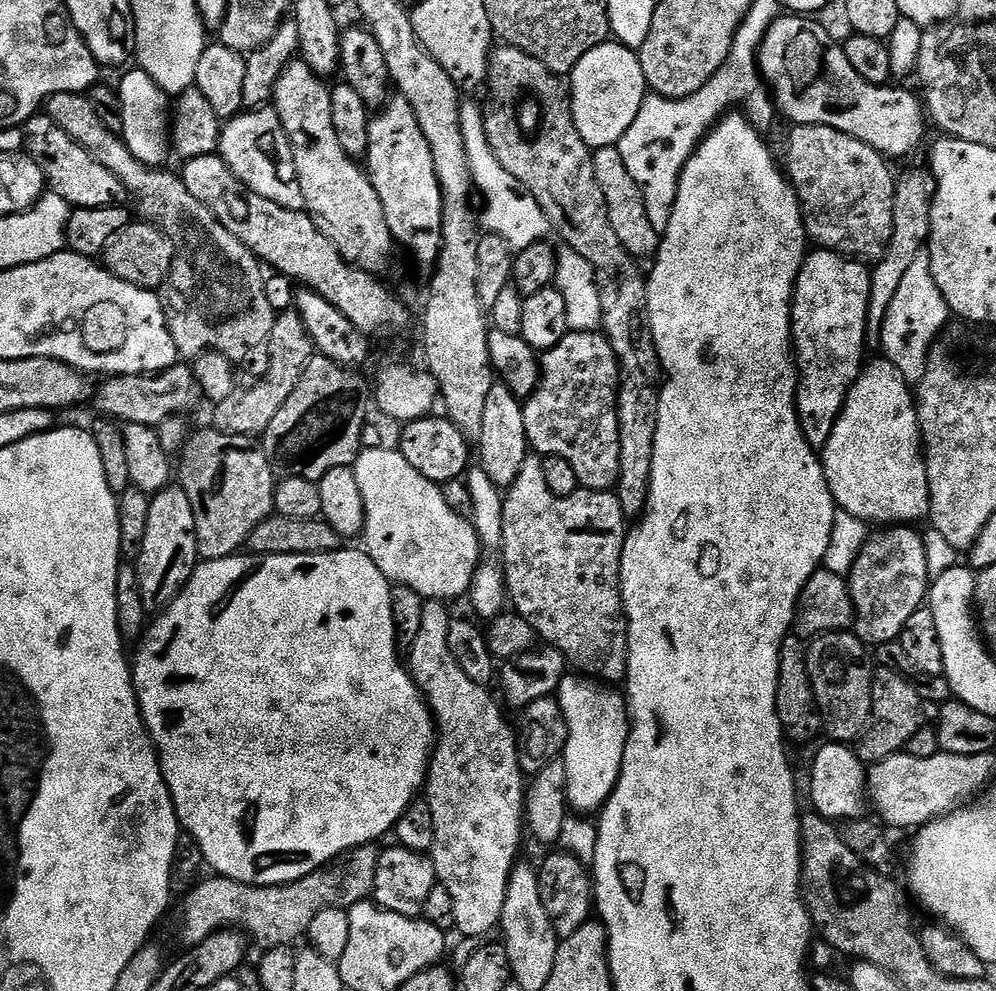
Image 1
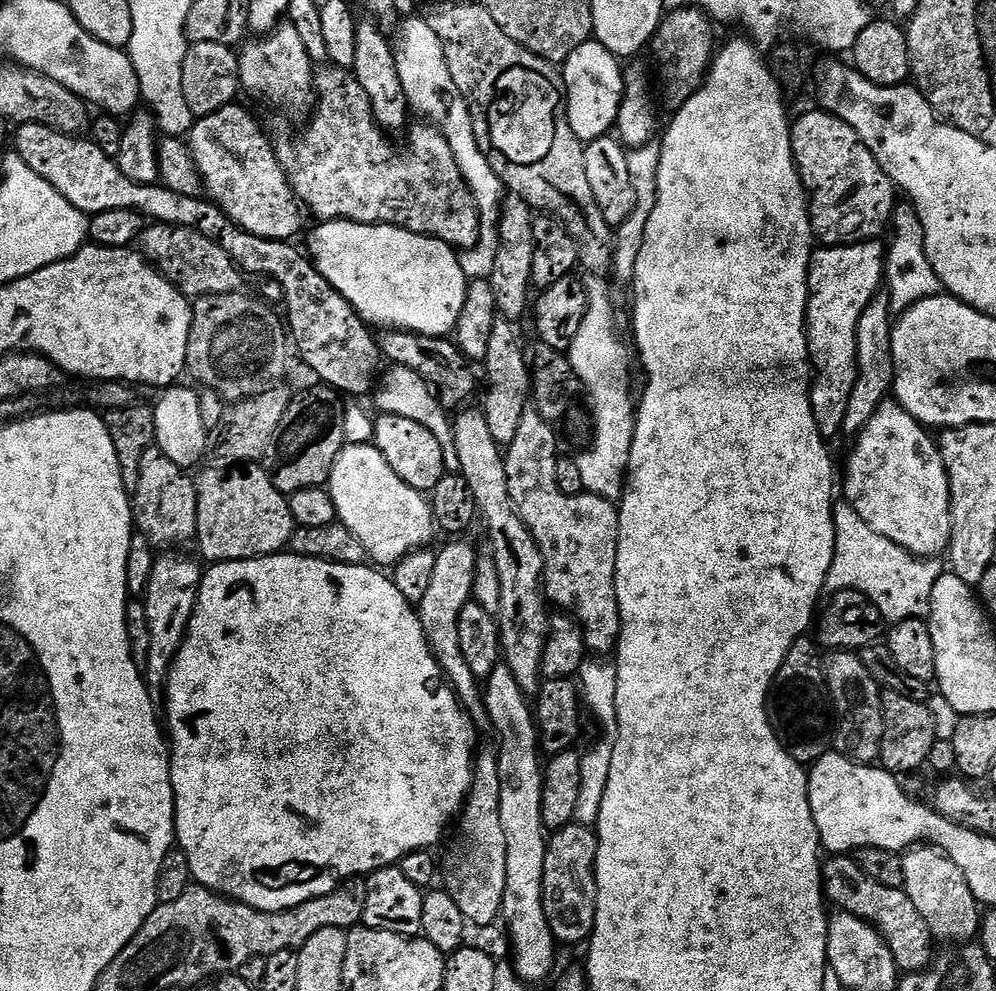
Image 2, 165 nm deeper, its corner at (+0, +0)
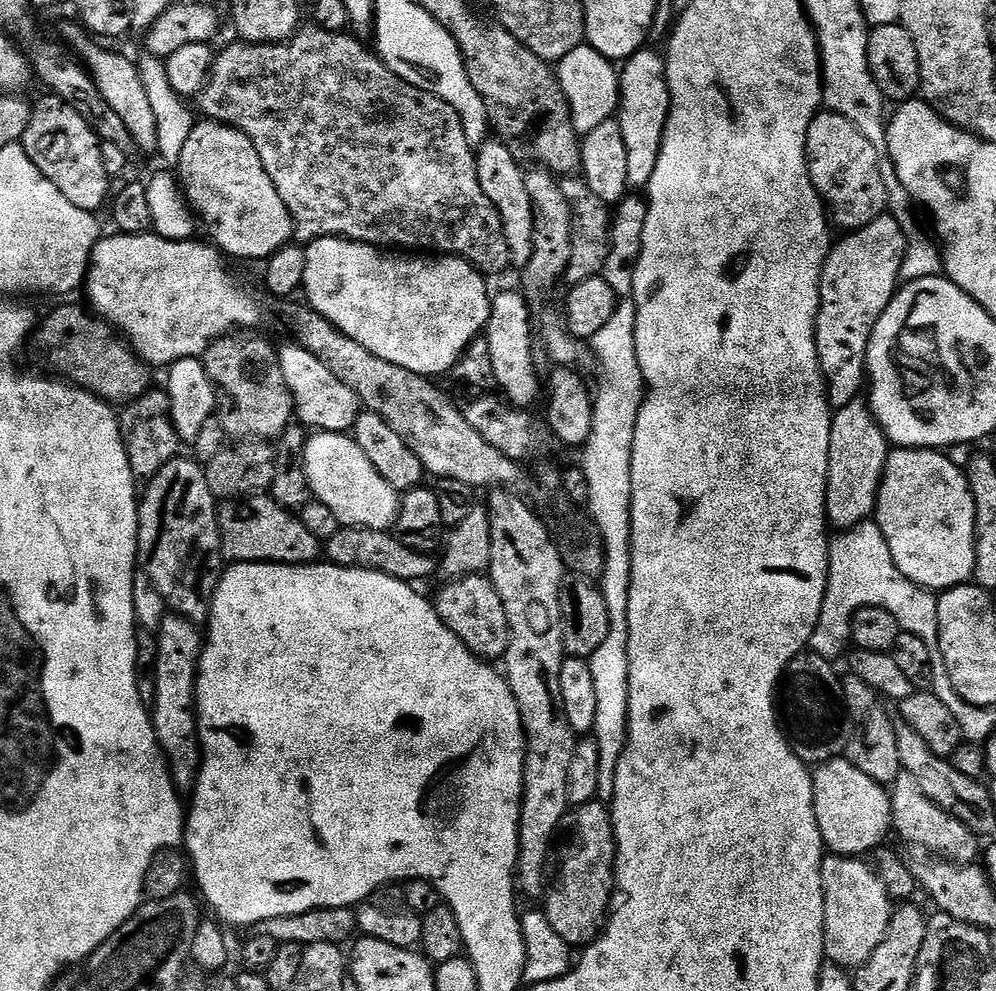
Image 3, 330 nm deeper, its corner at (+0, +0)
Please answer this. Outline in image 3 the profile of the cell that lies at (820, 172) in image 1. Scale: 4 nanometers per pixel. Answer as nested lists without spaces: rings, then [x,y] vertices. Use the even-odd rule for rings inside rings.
[[[821,111],[810,122],[810,130],[806,134],[806,154],[810,178],[824,202],[831,223],[837,229],[865,228],[885,215],[888,195],[880,169],[882,154],[870,146],[869,140],[858,131],[854,122],[830,111]]]

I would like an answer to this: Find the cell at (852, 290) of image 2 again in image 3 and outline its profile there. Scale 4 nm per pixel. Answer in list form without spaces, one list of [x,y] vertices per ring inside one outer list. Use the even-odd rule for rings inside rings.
[[[890,214],[845,236],[845,240],[833,243],[824,260],[820,309],[816,315],[816,349],[828,390],[828,405],[834,410],[854,402],[861,395],[860,387],[865,387],[872,331],[898,291],[902,258],[908,245],[902,226]]]

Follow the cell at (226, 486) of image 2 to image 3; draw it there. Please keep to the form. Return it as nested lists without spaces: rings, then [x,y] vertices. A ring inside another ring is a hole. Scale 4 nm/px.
[[[271,495],[226,500],[219,505],[220,547],[232,564],[311,564],[322,556],[322,542],[302,526],[299,515],[278,506]]]

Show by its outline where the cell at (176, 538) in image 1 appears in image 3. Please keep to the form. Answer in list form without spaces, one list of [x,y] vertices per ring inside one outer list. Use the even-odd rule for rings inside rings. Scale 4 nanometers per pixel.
[[[175,614],[164,617],[160,631],[156,637],[157,660],[154,669],[157,693],[154,696],[154,704],[150,709],[152,725],[156,731],[156,737],[160,743],[160,750],[164,753],[164,759],[168,761],[168,770],[172,773],[172,783],[177,789],[191,789],[196,782],[196,775],[200,772],[200,741],[196,730],[196,675],[200,669],[200,655],[204,649],[205,637],[201,629],[191,624],[186,618]]]

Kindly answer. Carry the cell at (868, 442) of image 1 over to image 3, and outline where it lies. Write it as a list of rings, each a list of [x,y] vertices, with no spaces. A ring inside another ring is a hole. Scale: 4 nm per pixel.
[[[896,448],[889,451],[884,477],[876,495],[874,522],[890,546],[894,566],[919,588],[939,594],[945,588],[957,588],[974,577],[976,565],[976,507],[967,475],[943,451],[934,448]]]

